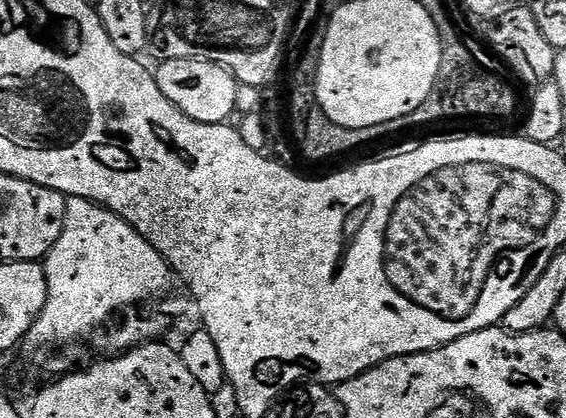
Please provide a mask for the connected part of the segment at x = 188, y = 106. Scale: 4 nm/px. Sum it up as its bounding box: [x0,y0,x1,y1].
[155,58,237,124]

